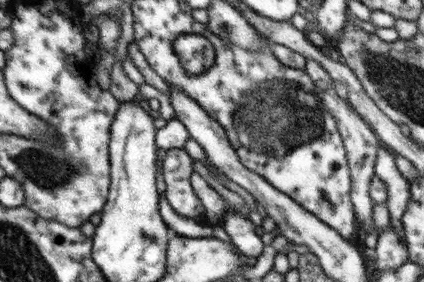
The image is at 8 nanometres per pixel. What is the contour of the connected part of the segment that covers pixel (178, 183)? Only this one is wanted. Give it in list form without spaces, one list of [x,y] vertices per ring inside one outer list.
[[[180,148],[168,150],[166,158],[162,161],[162,179],[166,182],[165,198],[176,214],[200,222],[198,214],[204,214],[204,206],[200,204],[198,196],[190,186],[190,174],[192,174],[192,158],[188,156],[186,150]]]

